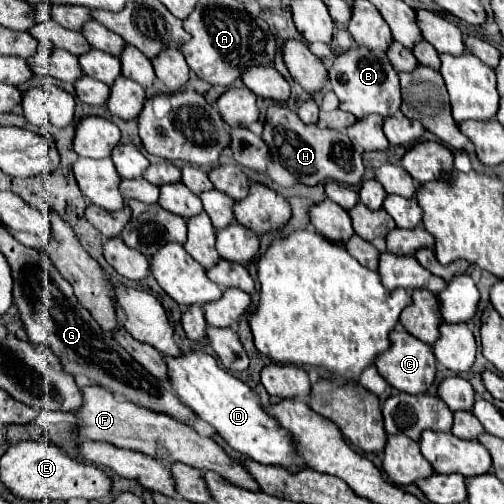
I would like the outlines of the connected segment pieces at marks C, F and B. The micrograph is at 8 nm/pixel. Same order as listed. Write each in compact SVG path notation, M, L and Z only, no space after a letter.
M393 329L391 331L391 345L389 345L387 351L383 351L381 355L377 355L375 367L377 367L379 375L391 387L395 387L397 391L403 391L403 393L411 393L411 395L425 393L427 387L435 379L435 357L433 357L431 347L427 343L415 339L413 335L409 335L403 329L399 329L399 331Z
M85 387L83 389L83 407L79 409L77 415L83 421L83 425L79 429L81 437L87 437L91 441L107 441L117 447L133 449L133 451L145 453L149 457L155 457L159 461L167 461L171 465L185 463L195 469L215 471L215 473L223 475L223 479L227 479L229 483L235 483L249 491L259 491L259 485L253 479L253 475L231 457L229 457L229 473L227 473L227 453L213 439L201 437L193 427L179 423L179 421L171 419L169 415L159 415L159 413L147 411L143 407L137 407L131 401L117 399L111 391L103 389L103 387Z
M353 43L351 49L339 53L335 61L327 67L331 89L339 99L339 109L353 113L357 119L363 115L377 113L381 117L395 115L401 107L401 89L399 89L399 75L391 67L389 59L381 51L371 51Z

